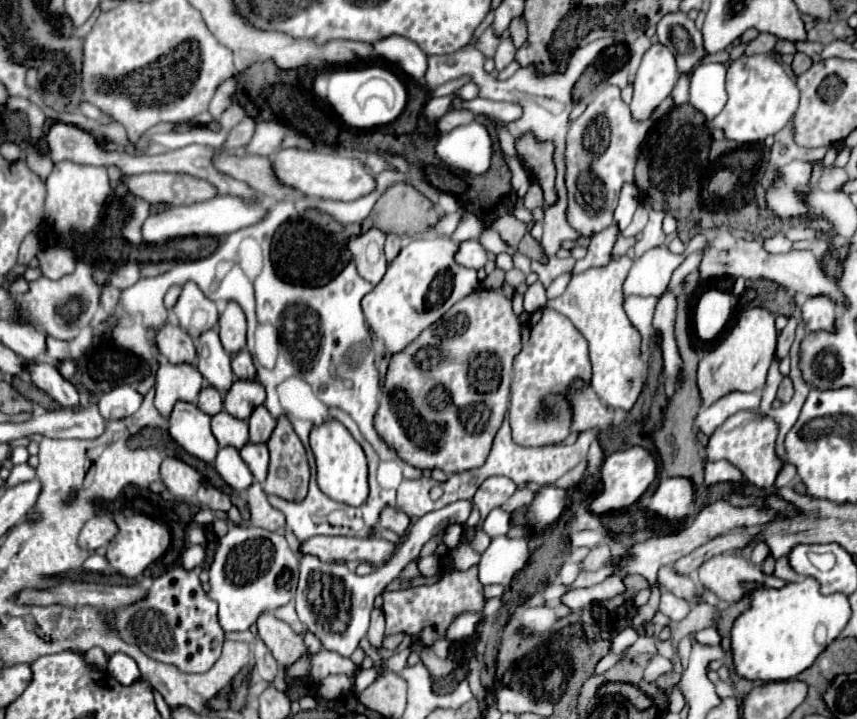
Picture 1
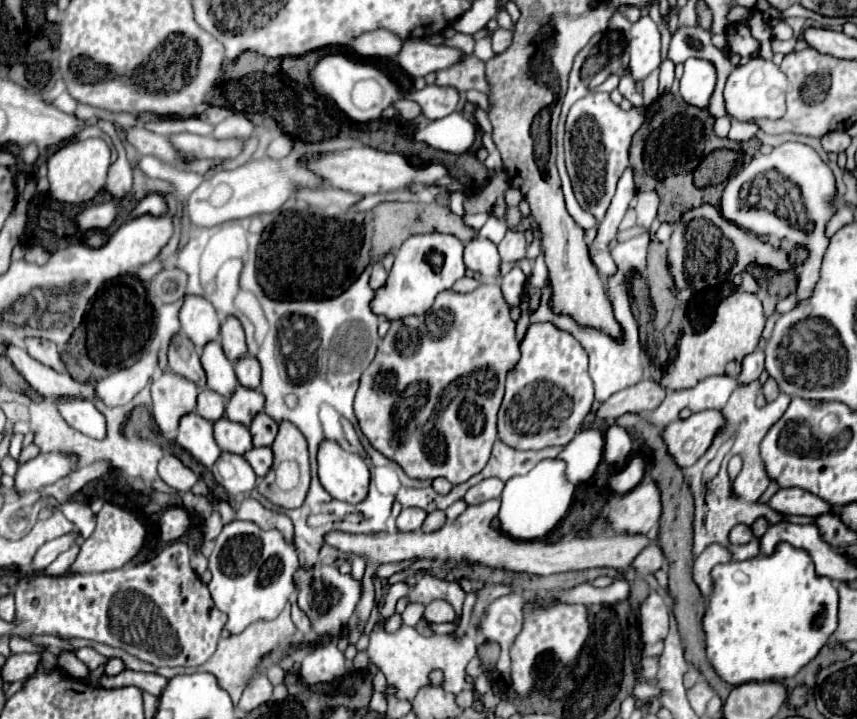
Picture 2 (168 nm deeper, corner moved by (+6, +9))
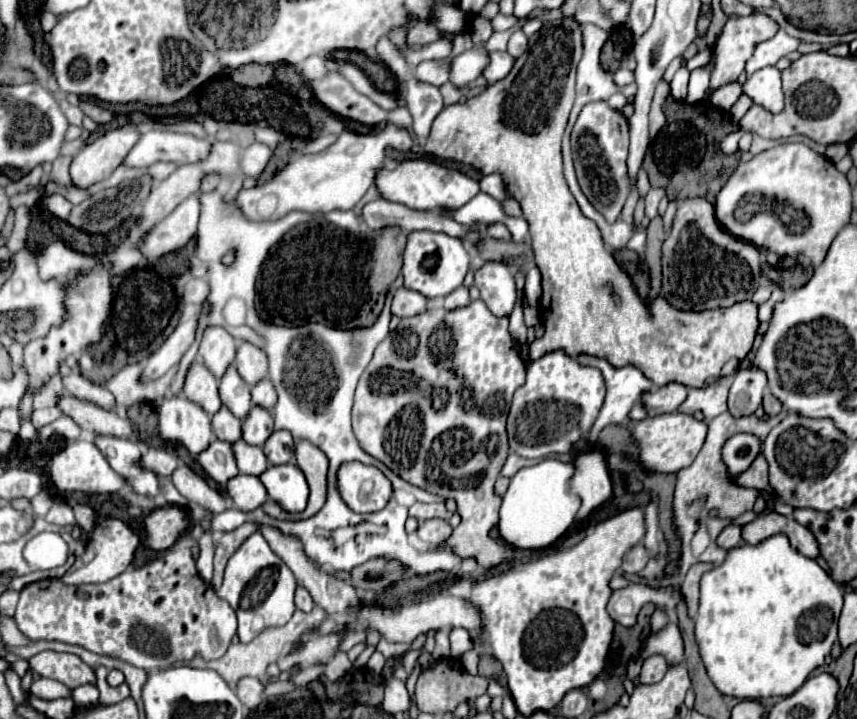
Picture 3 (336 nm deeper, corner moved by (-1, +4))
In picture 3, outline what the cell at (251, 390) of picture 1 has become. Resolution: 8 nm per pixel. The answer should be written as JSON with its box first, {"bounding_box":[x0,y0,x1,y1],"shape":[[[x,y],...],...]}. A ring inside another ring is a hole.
{"bounding_box":[242,405,274,445],"shape":[[[254,405],[248,417],[242,421],[242,439],[250,445],[264,445],[264,441],[274,431],[274,419],[268,409]]]}

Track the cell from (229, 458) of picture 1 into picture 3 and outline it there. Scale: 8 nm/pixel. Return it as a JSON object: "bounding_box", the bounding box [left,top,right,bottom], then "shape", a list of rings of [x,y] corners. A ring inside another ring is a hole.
{"bounding_box":[228,473,266,511],"shape":[[[244,473],[228,481],[228,495],[242,511],[254,511],[266,501],[266,487],[258,477],[246,477]]]}

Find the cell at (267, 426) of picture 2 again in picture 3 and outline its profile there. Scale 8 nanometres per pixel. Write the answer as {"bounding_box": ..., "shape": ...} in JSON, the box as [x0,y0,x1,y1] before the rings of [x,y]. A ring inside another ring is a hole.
{"bounding_box":[264,431,294,465],"shape":[[[274,431],[264,445],[264,453],[268,457],[268,465],[280,465],[294,461],[294,439],[288,431]]]}

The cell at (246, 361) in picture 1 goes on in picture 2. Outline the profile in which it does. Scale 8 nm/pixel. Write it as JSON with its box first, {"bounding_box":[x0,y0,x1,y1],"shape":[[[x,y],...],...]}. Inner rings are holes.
{"bounding_box":[235,356,261,390],"shape":[[[245,356],[243,360],[235,362],[235,374],[241,386],[257,390],[261,384],[261,366],[253,356]]]}

